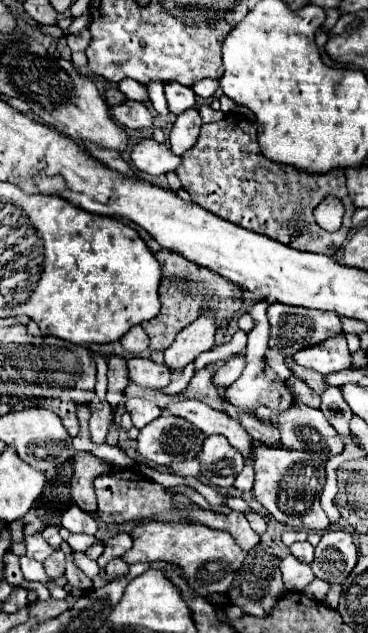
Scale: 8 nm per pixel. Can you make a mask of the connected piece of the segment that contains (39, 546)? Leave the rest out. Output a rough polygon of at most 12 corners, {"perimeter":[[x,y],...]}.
{"perimeter":[[42,534],[26,536],[26,554],[44,560],[54,546],[42,538]]}

